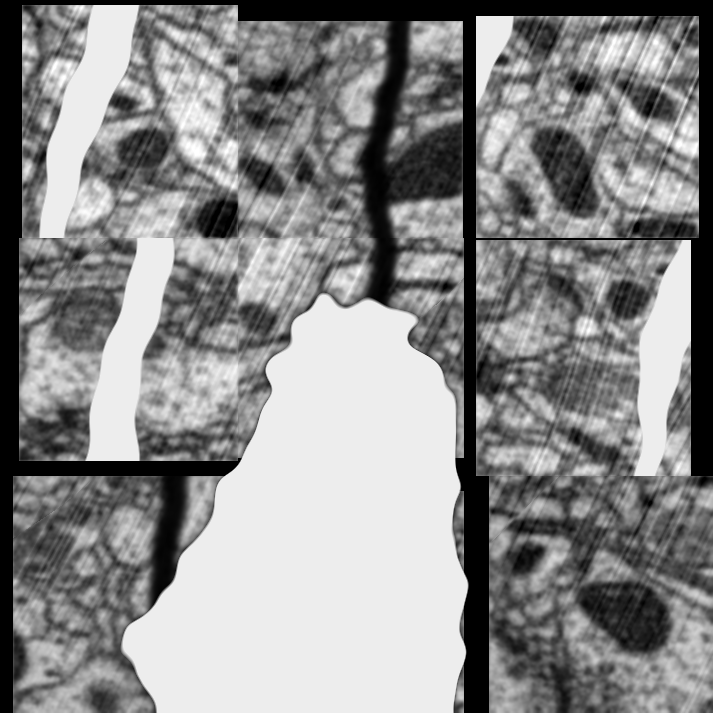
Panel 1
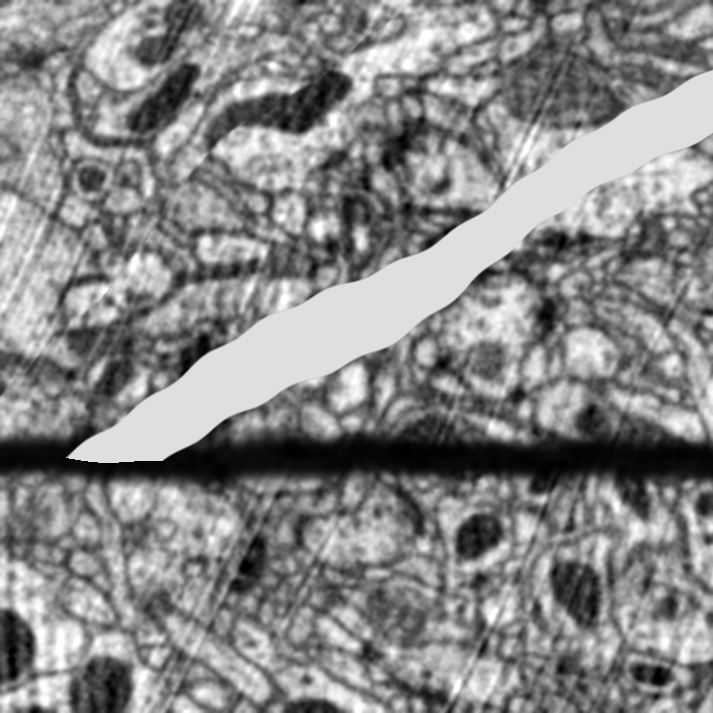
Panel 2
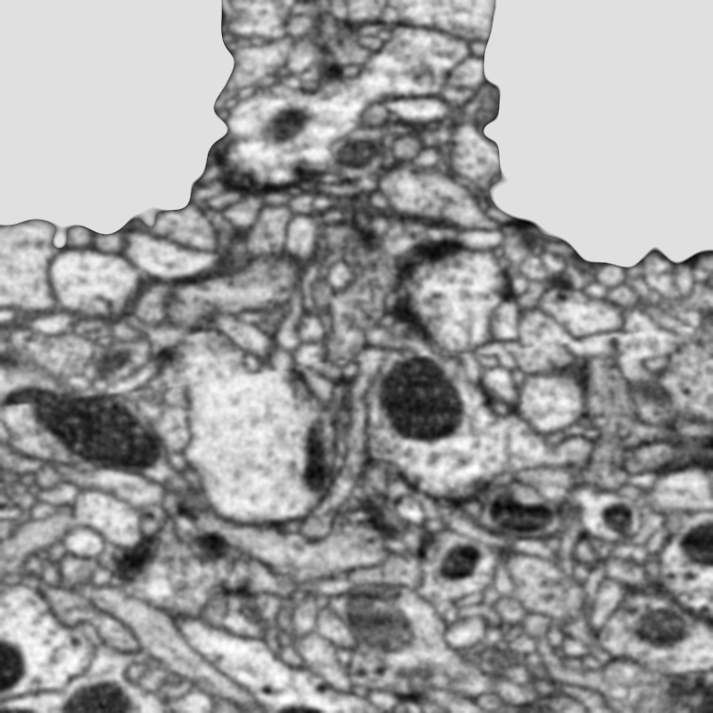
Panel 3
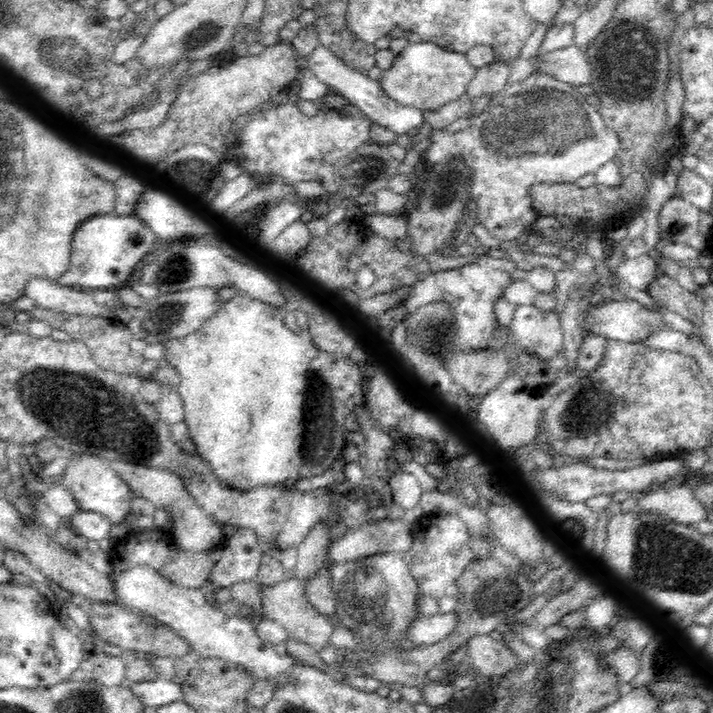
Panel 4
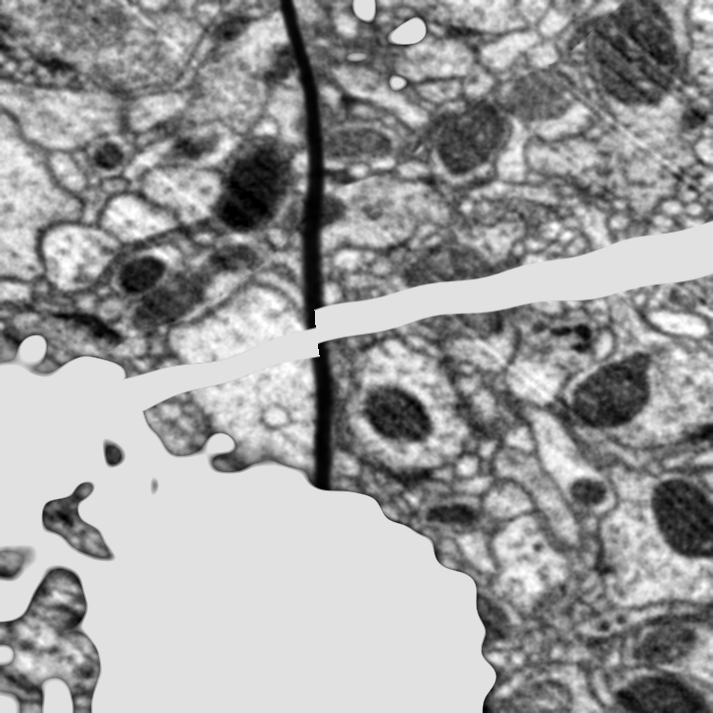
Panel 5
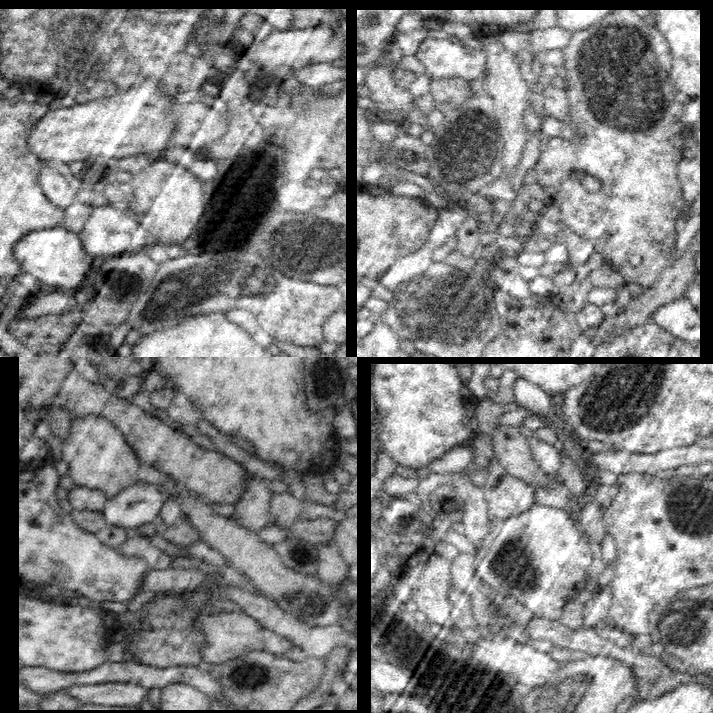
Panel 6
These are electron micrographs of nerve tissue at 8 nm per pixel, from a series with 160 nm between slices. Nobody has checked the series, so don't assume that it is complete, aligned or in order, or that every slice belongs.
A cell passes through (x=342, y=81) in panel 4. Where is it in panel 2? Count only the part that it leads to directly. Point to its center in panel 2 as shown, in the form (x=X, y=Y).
(x=469, y=91)

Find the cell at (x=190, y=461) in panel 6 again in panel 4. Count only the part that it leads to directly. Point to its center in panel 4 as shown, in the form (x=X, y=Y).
(x=38, y=389)

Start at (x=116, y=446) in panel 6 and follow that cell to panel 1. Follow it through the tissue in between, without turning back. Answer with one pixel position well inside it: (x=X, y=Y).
(x=135, y=538)

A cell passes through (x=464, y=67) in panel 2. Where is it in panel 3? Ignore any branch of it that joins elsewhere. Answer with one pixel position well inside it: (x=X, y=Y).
(x=474, y=72)

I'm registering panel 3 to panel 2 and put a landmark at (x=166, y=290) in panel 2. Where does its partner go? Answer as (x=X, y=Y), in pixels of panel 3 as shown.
(x=145, y=305)

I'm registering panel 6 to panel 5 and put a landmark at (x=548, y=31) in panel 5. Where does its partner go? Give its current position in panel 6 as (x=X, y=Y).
(x=560, y=35)

